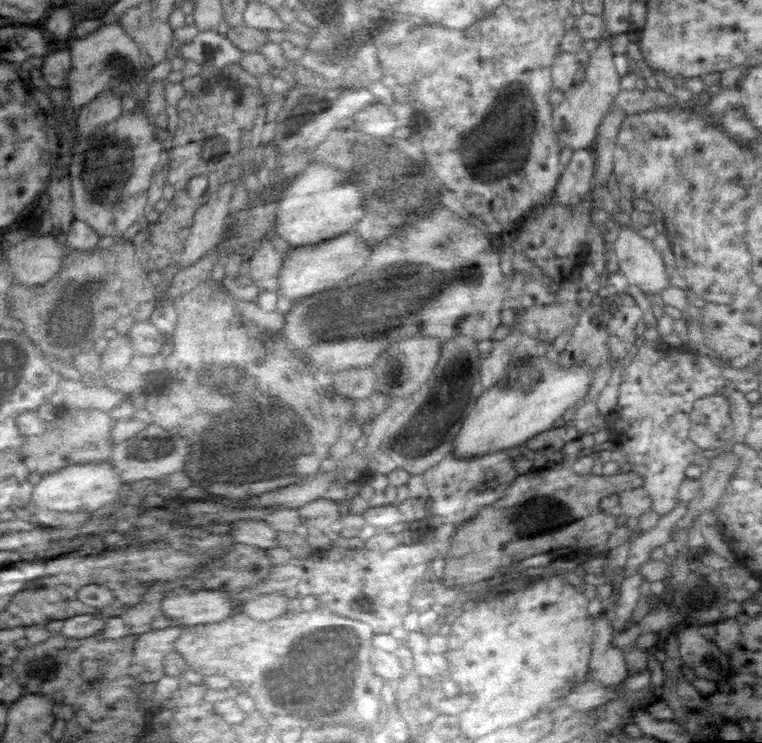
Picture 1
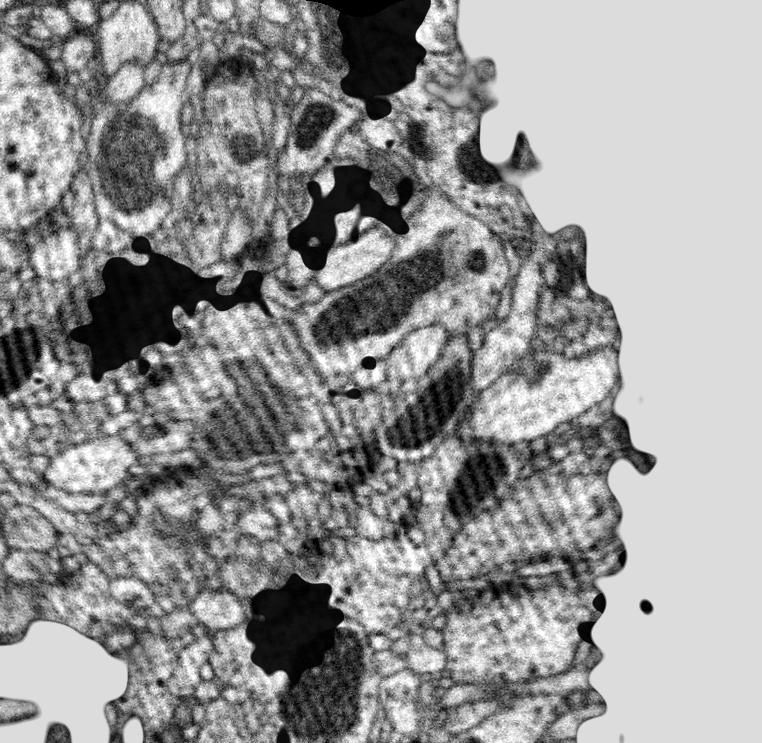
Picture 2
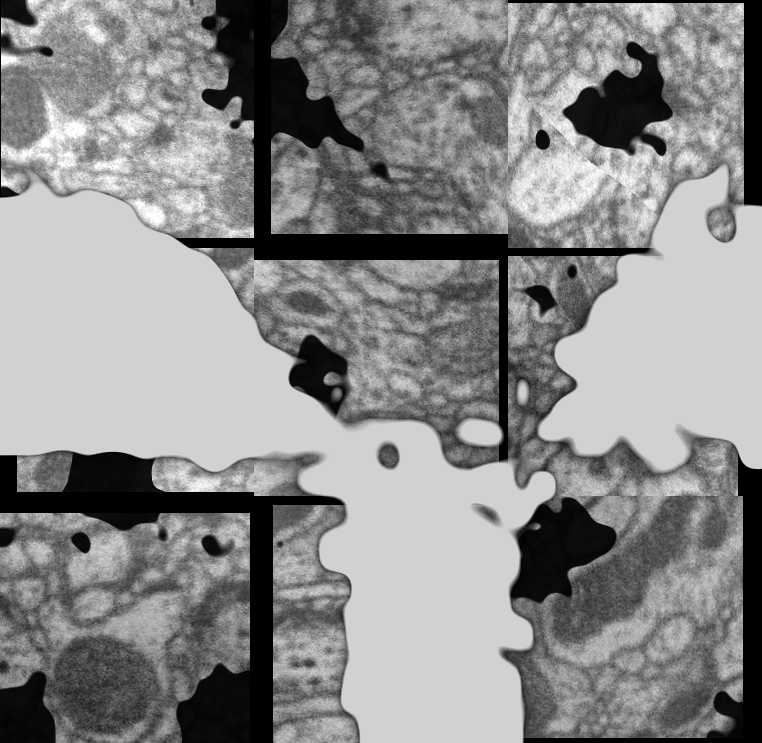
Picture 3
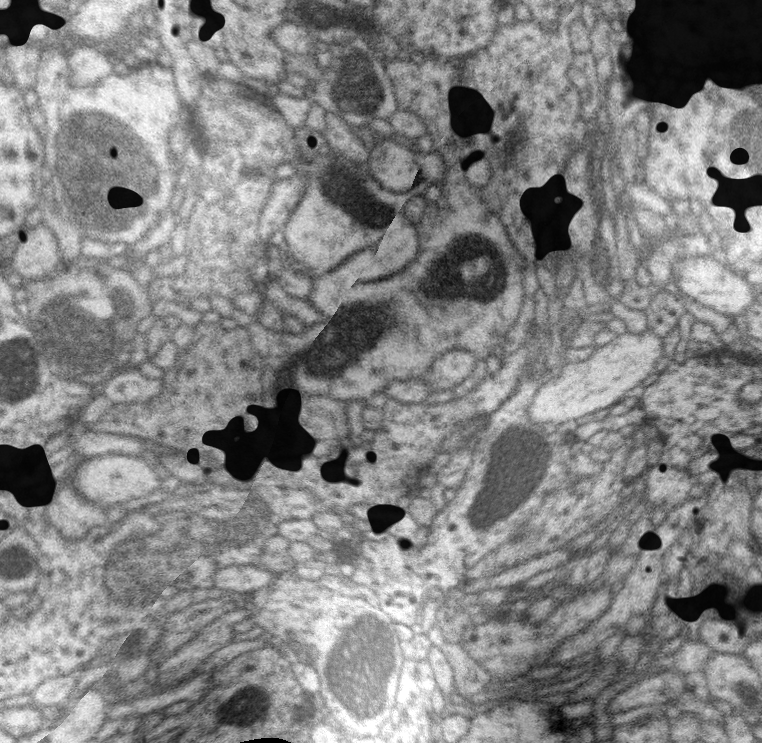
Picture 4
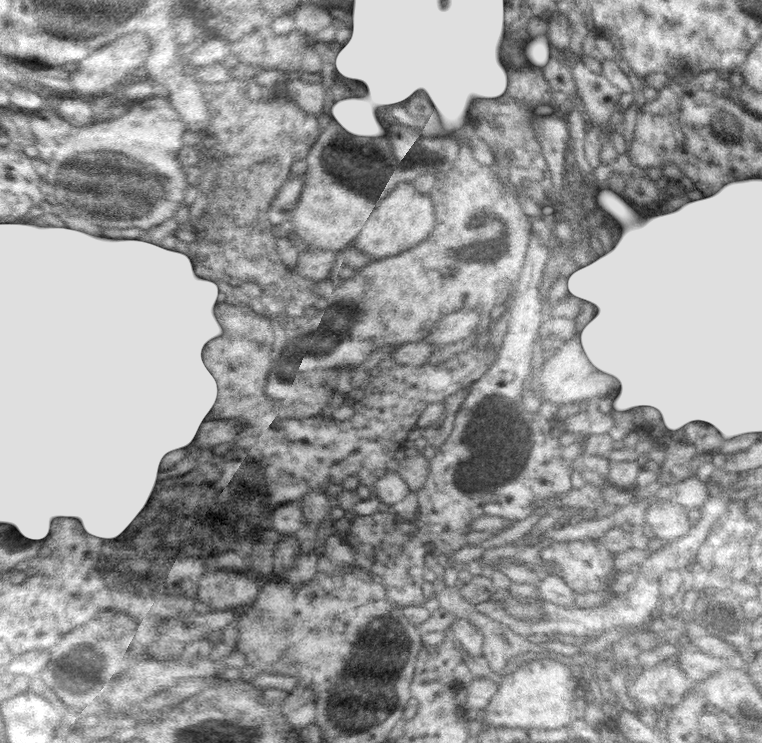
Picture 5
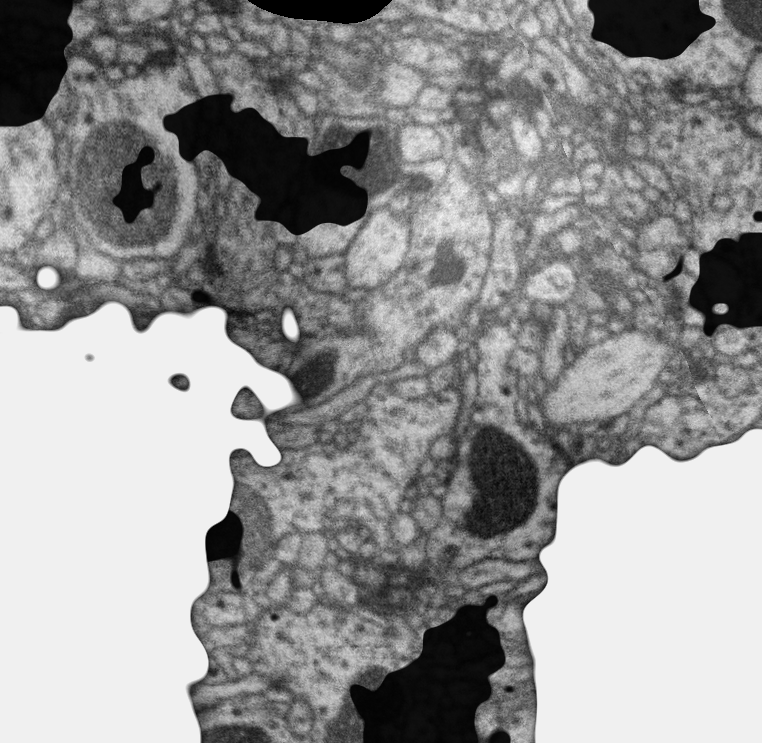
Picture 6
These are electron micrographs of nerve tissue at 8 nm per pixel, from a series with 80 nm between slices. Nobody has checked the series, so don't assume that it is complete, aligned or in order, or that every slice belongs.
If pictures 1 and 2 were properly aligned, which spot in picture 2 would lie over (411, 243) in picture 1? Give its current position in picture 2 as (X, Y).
(420, 242)

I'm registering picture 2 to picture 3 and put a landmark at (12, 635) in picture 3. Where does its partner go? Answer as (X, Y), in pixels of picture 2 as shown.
(58, 104)

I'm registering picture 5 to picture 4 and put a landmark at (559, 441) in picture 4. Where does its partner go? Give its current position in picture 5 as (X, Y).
(541, 431)

